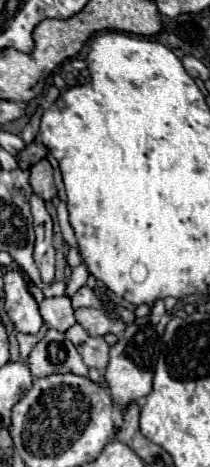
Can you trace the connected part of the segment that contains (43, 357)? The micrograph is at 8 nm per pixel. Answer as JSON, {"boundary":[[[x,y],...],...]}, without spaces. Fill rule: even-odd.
{"boundary":[[[49,329],[45,337],[33,347],[27,367],[33,377],[47,377],[53,373],[73,373],[85,377],[89,371],[77,349],[73,349],[73,343],[55,329]]]}

